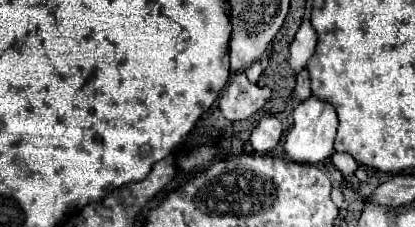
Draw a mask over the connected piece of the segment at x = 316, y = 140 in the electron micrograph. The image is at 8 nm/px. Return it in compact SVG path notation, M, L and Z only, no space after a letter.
M311 96L309 100L303 100L295 110L293 110L293 128L285 138L285 152L293 162L299 164L319 164L325 162L333 154L333 144L335 144L335 134L337 134L337 114L331 104L325 104Z

